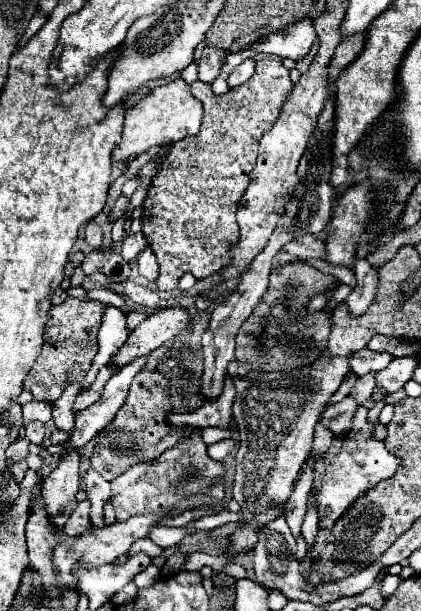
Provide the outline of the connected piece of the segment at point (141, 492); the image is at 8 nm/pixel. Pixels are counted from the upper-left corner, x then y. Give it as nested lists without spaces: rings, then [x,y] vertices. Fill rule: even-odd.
[[[194,428],[186,438],[182,438],[174,448],[162,452],[156,460],[150,460],[150,462],[138,462],[134,466],[130,466],[126,472],[122,472],[118,478],[114,478],[110,484],[114,488],[114,494],[112,494],[112,504],[114,504],[114,510],[116,510],[116,520],[124,522],[130,518],[130,516],[138,516],[138,514],[160,514],[164,512],[166,508],[172,508],[176,506],[178,502],[182,502],[184,498],[192,498],[192,496],[208,496],[215,507],[203,507],[196,510],[188,510],[185,517],[182,517],[184,521],[179,523],[169,523],[170,521],[158,521],[157,524],[162,524],[166,527],[182,527],[202,518],[202,516],[210,516],[210,514],[218,514],[224,510],[224,486],[214,486],[214,478],[216,476],[222,476],[224,474],[224,466],[222,462],[216,462],[208,456],[206,452],[206,444],[202,440],[202,430],[200,428]],[[190,468],[196,468],[196,470],[202,470],[202,476],[200,480],[190,480],[190,482],[182,482],[182,474],[186,474],[186,470]]]

